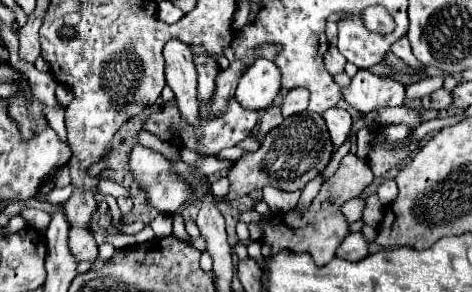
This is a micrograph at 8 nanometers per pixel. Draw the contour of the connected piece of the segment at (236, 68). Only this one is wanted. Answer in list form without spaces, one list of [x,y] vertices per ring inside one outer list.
[[[235,59],[227,69],[223,69],[219,75],[217,75],[217,89],[215,89],[215,95],[211,99],[209,105],[201,105],[201,115],[203,117],[211,117],[219,111],[223,111],[225,107],[225,101],[229,97],[233,97],[235,89],[237,89],[237,81],[241,79],[241,73],[247,69],[247,63],[241,61],[241,59]]]

